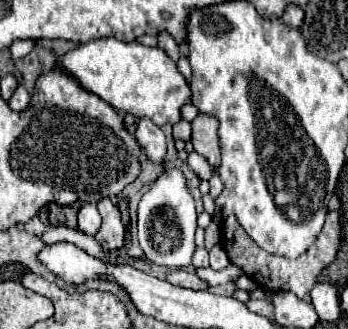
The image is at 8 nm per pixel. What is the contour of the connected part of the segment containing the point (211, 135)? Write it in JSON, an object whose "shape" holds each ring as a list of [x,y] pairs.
{"shape":[[[200,113],[192,121],[192,145],[194,151],[204,155],[212,167],[220,163],[220,143],[216,133],[216,121],[212,121],[212,117]]]}

